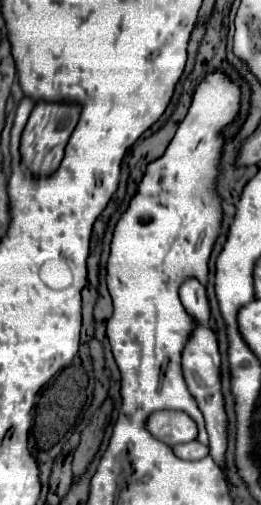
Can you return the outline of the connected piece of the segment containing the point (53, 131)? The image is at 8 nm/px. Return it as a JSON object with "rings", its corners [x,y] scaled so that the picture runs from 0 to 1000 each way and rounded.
{"rings":[[[138,206],[123,226],[115,226],[115,238],[84,261],[84,273],[77,273],[77,325],[100,341],[115,341],[123,349],[192,349],[222,337],[238,313],[245,313],[245,293],[253,293],[253,281],[276,265],[276,253],[291,250],[307,234],[307,214],[291,206]]]}

